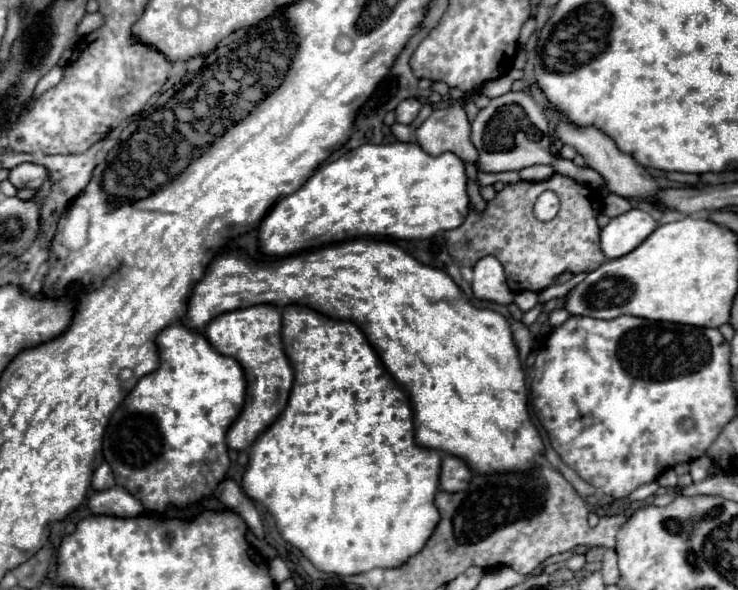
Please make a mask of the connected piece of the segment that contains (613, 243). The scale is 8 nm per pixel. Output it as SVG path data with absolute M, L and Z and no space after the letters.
M641 209L621 213L601 229L601 251L607 259L627 255L629 251L633 251L633 247L637 247L637 243L643 243L655 229L655 219Z

